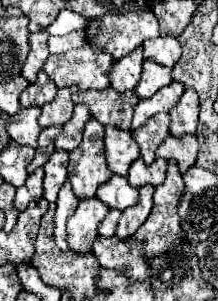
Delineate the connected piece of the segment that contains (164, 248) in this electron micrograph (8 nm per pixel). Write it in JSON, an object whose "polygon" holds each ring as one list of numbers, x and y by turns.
{"polygon":[[170,159,168,161,166,181,160,183,156,187,156,191,154,191,154,207,152,207,150,217,146,219,146,223,130,239,118,239,114,235,114,237,98,237,94,241,92,253,96,255,100,265,106,267,106,269,114,269,118,273,124,273,124,275,128,275,134,281,150,281,150,275,152,275,152,269,148,265,150,257,154,259,158,255,166,255,170,249,180,247,182,243,186,243,180,237,182,227,180,227,180,217,176,213,178,199,182,197,182,191,184,191,184,179,182,179,174,159]]}

